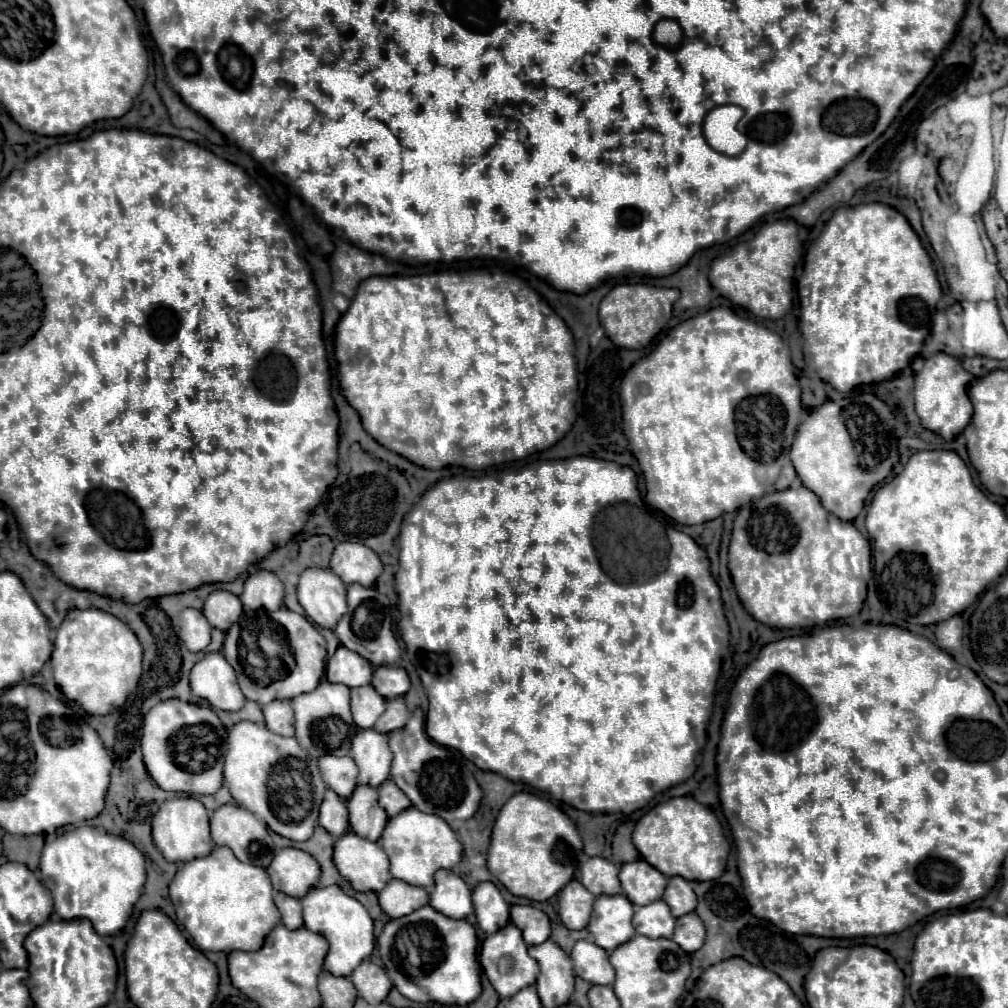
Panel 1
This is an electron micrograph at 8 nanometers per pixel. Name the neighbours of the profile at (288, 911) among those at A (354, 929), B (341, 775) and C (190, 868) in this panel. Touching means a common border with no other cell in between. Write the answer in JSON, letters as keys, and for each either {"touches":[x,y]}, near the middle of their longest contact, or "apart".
{"A":{"touches":[302,912]},"B":"apart","C":{"touches":[277,907]}}

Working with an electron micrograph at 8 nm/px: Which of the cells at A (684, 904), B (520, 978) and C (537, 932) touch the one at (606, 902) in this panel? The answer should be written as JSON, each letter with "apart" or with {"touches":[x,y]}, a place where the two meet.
{"A":"apart","B":"apart","C":"apart"}

